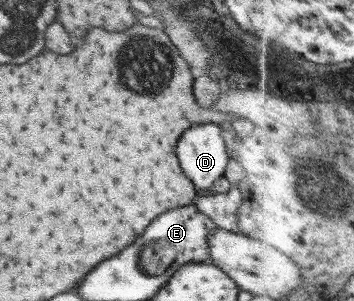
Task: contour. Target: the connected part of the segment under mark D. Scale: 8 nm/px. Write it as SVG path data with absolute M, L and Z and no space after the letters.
M218 123L194 124L178 140L176 154L184 175L194 183L197 189L211 189L220 179L234 173L232 158L226 153L226 145L222 133L222 125Z

